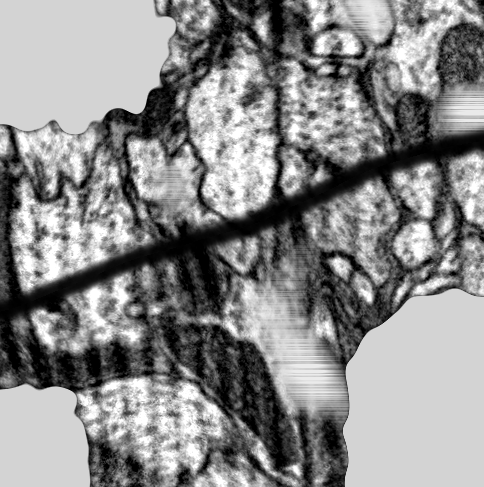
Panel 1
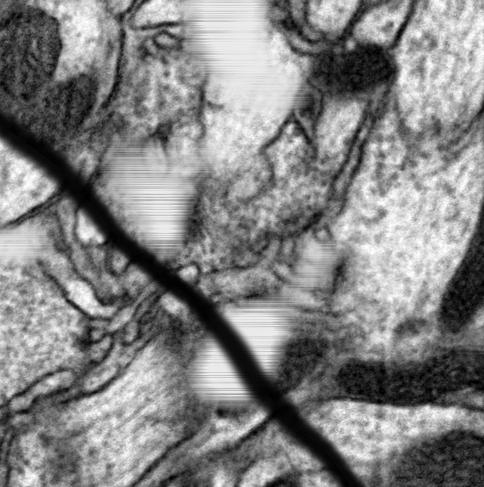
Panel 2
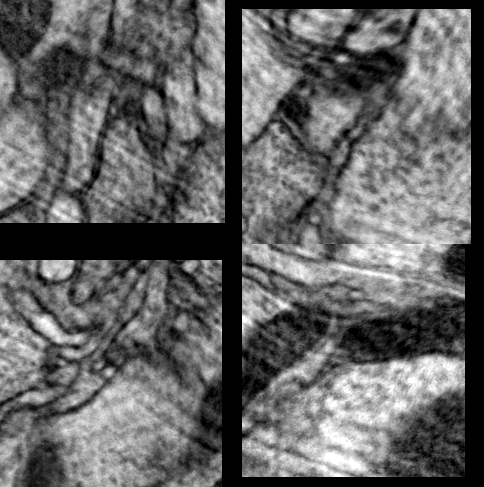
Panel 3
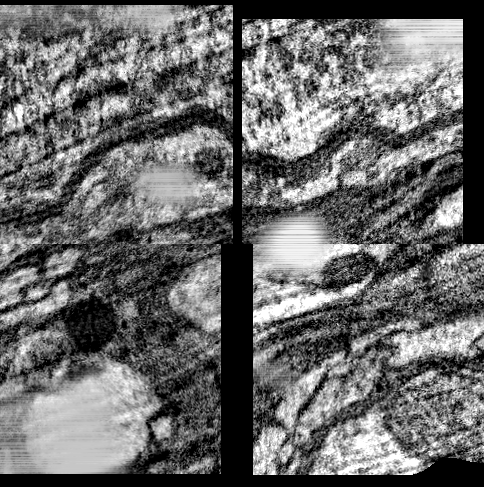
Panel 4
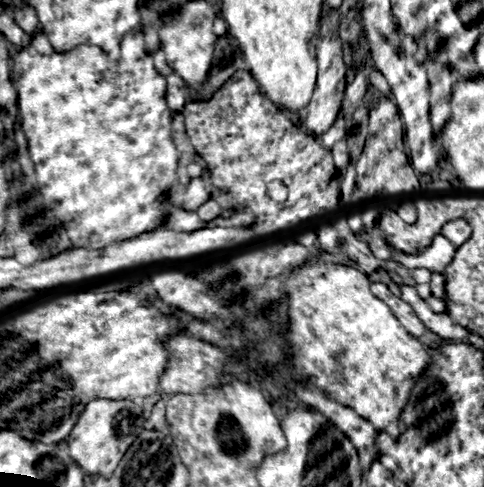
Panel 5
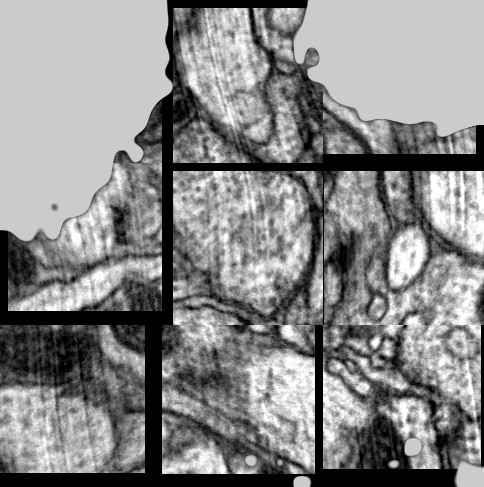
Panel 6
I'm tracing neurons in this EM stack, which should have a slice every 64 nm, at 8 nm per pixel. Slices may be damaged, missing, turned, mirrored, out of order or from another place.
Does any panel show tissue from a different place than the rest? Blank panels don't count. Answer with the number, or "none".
4

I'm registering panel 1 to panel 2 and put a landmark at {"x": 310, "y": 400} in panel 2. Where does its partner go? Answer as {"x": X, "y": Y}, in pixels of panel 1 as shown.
{"x": 161, "y": 373}

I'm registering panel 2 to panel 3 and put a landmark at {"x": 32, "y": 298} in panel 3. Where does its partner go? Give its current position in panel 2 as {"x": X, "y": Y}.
{"x": 68, "y": 262}

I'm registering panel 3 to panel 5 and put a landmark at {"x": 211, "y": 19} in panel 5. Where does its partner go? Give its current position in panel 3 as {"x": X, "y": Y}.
{"x": 316, "y": 84}

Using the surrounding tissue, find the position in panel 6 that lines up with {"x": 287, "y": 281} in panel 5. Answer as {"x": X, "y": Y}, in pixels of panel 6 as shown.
{"x": 245, "y": 364}

